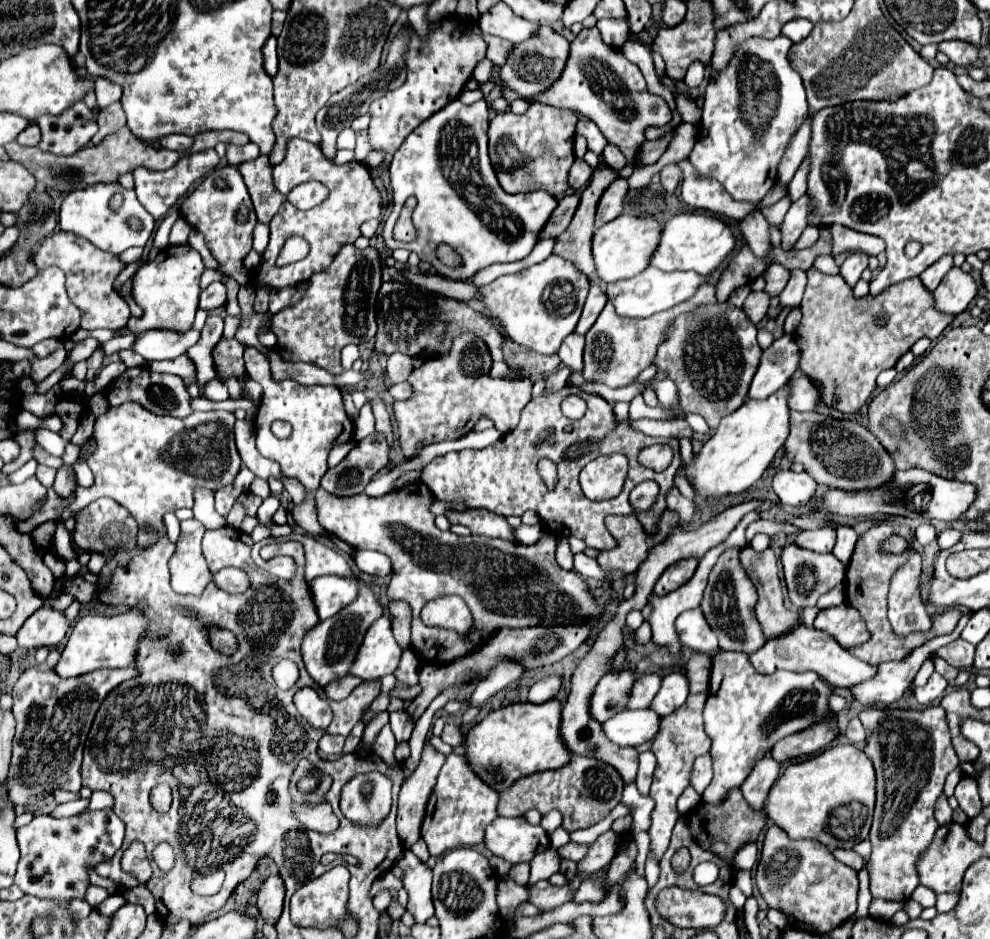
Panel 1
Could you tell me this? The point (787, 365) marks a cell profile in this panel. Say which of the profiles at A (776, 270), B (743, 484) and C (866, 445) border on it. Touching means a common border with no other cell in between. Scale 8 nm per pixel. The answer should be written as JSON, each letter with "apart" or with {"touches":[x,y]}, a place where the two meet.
{"A":"apart","B":{"touches":[767,397]},"C":"apart"}

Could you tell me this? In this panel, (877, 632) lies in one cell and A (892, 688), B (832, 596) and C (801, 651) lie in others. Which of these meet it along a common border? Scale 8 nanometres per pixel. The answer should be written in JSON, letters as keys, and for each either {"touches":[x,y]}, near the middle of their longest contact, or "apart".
{"A":{"touches":[897,659]},"B":{"touches":[845,592]},"C":{"touches":[861,659]}}

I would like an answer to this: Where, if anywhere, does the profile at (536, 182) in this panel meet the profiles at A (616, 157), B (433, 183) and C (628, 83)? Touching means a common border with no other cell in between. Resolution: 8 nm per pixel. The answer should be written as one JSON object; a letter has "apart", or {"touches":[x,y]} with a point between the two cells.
{"A":"apart","B":{"touches":[497,174]},"C":{"touches":[557,107]}}

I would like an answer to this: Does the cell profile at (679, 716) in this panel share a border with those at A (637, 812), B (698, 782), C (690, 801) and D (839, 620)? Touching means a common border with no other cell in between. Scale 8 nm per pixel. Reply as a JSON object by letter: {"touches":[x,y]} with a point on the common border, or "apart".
{"A":{"touches":[652,811]},"B":{"touches":[693,765]},"C":{"touches":[678,797]},"D":"apart"}

